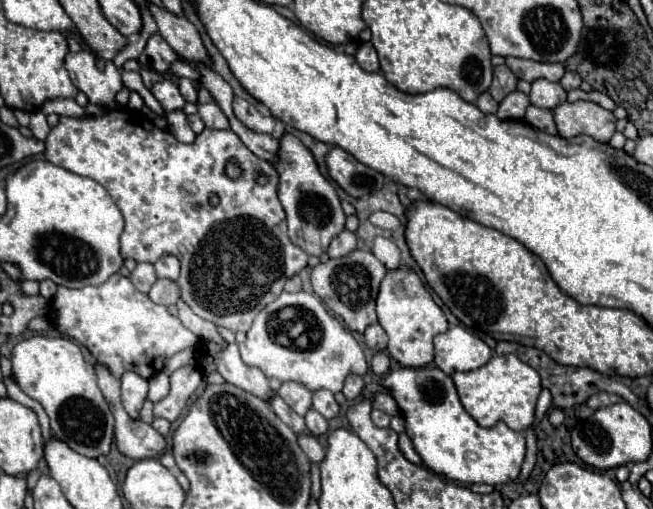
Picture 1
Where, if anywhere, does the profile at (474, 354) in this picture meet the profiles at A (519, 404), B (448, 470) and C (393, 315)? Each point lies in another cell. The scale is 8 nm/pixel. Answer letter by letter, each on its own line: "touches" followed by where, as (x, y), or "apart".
A: touches (475, 368)
B: touches (440, 369)
C: touches (433, 343)

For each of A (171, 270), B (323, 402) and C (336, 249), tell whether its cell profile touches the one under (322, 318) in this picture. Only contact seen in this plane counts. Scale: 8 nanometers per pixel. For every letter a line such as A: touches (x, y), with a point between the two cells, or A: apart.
A: apart
B: touches (324, 388)
C: apart

